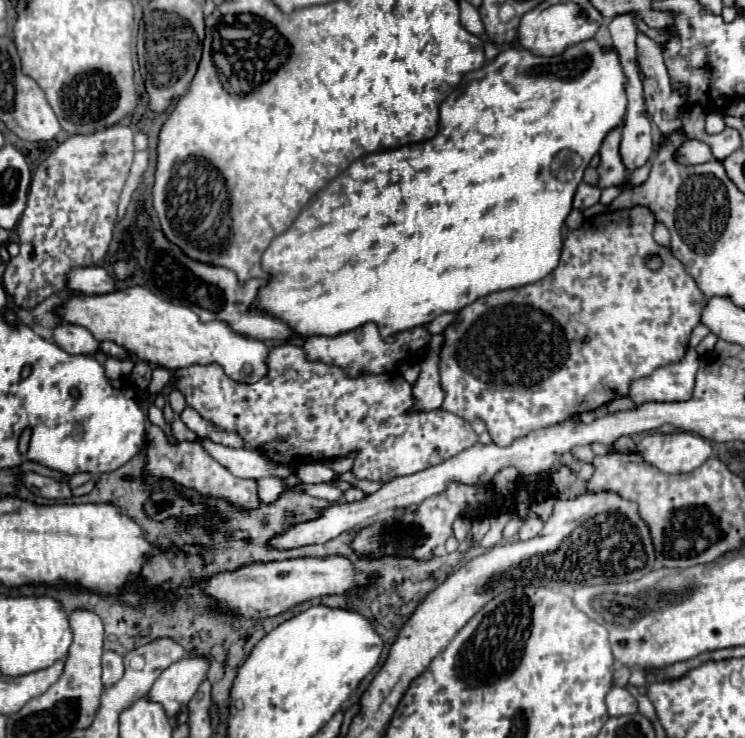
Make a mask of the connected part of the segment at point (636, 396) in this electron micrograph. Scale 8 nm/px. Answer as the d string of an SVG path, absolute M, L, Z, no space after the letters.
M688 348L684 360L658 368L652 376L632 382L630 398L636 404L646 402L684 402L692 398L698 370L698 352Z

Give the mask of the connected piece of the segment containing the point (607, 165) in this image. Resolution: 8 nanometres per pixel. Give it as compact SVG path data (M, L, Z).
M620 126L612 128L602 146L600 146L600 164L598 164L598 188L608 188L608 186L620 186L626 178L626 168L620 160Z

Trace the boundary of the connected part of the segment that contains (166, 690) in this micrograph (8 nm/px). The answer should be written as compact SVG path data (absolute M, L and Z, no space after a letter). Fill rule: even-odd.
M186 654L180 662L168 666L148 692L150 702L164 706L166 716L174 718L196 694L200 682L206 678L208 660L196 654Z

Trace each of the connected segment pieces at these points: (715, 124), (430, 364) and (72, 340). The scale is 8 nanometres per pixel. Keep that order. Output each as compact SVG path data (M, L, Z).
M710 112L706 116L706 132L708 134L716 134L716 132L722 132L726 128L724 124L724 116L720 112Z
M436 334L436 336L432 336L430 344L426 346L426 358L420 364L420 368L422 368L420 378L412 386L418 410L436 410L444 402L444 390L440 386L440 372L438 372L442 344L444 344L444 336Z
M62 322L54 330L56 344L66 350L68 354L96 354L100 350L100 342L82 326L74 326L68 322Z

